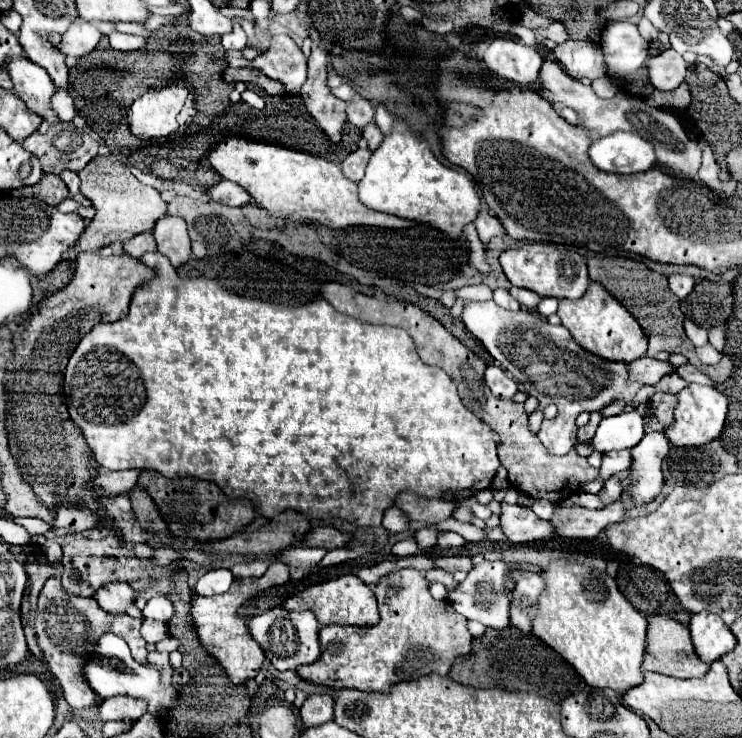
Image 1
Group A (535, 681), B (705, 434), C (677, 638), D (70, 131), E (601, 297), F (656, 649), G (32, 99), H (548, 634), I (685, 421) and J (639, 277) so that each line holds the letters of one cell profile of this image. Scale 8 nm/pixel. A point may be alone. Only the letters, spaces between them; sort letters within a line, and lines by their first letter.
A
B I
C F
D
E
G
H
J

